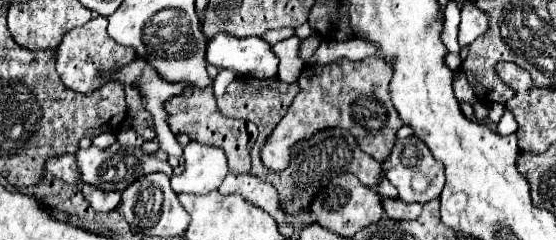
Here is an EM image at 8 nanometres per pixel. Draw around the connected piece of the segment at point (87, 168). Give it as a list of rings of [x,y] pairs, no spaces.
[[[114,143],[108,149],[98,149],[94,145],[88,149],[78,149],[76,161],[78,161],[78,169],[80,169],[80,181],[94,185],[98,189],[106,189],[106,191],[124,191],[140,175],[154,173],[154,171],[172,175],[172,167],[166,161],[152,157],[150,153],[140,153],[140,147],[126,147],[120,143]]]

